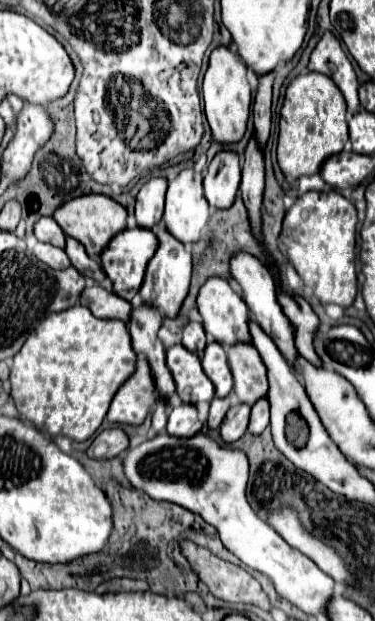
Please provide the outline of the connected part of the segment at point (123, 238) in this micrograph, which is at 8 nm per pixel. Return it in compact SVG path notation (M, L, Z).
M133 227L133 229L123 229L119 231L111 241L109 245L103 249L101 253L101 265L103 265L103 271L105 275L111 279L113 283L113 291L131 301L135 297L135 293L139 291L141 283L143 283L143 275L145 275L145 267L147 267L147 261L151 259L151 255L155 253L155 233L151 229L145 229L145 227Z

